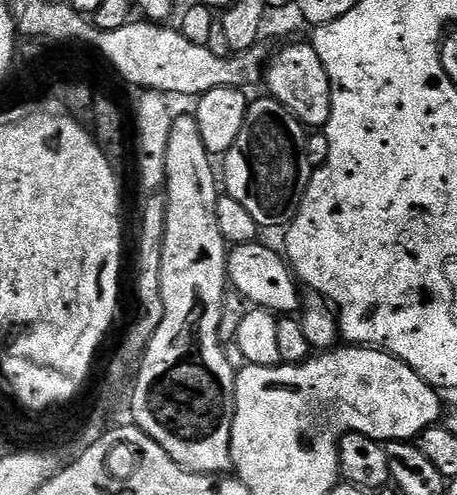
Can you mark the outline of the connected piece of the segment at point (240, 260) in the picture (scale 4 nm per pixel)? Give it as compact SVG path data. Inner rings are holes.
M261 241L249 242L243 246L235 246L229 251L226 259L226 273L231 287L234 286L239 295L247 303L255 307L270 310L279 316L294 316L299 313L304 298L300 291L300 283L287 259L278 254L270 246L262 246Z

